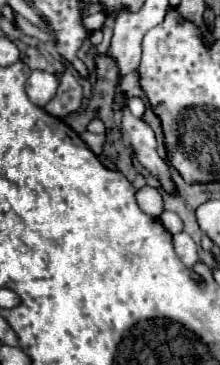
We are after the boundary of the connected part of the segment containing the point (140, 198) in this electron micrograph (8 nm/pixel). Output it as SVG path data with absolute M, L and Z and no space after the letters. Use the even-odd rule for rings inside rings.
M144 185L142 189L136 191L136 203L140 205L140 209L144 213L148 213L150 217L160 217L160 213L164 211L164 201L162 201L162 193L150 185Z

